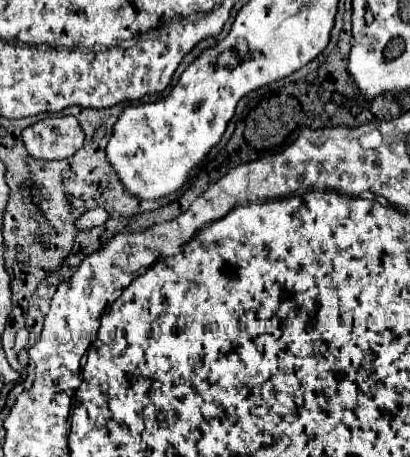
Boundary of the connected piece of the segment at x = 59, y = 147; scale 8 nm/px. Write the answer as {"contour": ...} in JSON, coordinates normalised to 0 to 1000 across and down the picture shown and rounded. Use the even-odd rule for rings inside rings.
{"contour":[[[176,252],[124,254],[54,287],[59,317],[78,344],[93,348],[166,348],[205,309],[205,287],[190,260]],[[83,313],[83,322],[73,322]]]}

